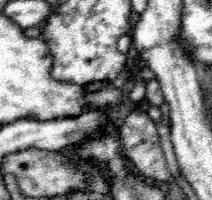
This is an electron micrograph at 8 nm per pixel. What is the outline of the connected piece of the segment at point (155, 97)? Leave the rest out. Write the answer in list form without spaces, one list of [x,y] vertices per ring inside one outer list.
[[[149,79],[147,81],[147,95],[145,95],[145,103],[139,105],[141,111],[147,109],[147,105],[161,105],[163,103],[163,95],[161,95],[161,89],[159,89],[159,81],[157,79]]]

